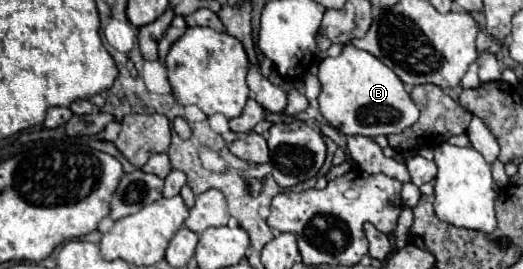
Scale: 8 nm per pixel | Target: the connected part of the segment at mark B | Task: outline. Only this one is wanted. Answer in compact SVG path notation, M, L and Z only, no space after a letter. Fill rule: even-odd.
M346 44L340 56L320 62L318 80L322 86L318 96L320 112L330 126L346 136L360 134L374 138L378 134L398 134L418 120L418 108L404 90L402 80L376 56L352 44Z

